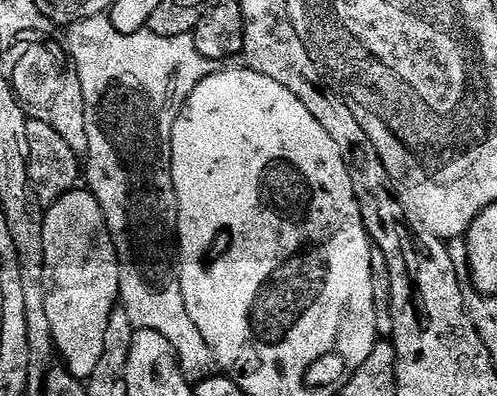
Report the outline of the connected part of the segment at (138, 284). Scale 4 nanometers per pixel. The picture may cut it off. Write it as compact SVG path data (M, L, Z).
M100 16L97 18L86 18L80 22L73 23L66 31L65 41L67 52L71 56L77 68L77 76L81 80L81 96L85 100L85 132L88 136L87 153L85 155L85 186L91 191L96 200L101 204L101 212L107 221L107 227L111 233L113 244L117 248L117 260L119 261L119 302L122 310L129 316L131 325L136 330L148 330L158 332L169 340L169 344L175 349L175 355L179 358L179 367L191 380L202 380L208 377L212 369L213 359L211 349L205 344L201 332L189 320L189 312L185 312L185 300L181 296L181 284L176 267L173 265L173 231L177 226L179 208L176 205L175 189L173 188L173 176L171 175L171 133L177 116L183 111L183 105L187 103L187 97L205 80L214 74L216 63L210 62L208 58L202 58L195 47L195 40L191 34L177 36L176 38L162 38L150 32L142 34L122 34L113 28L110 17Z

